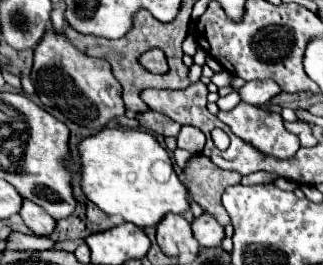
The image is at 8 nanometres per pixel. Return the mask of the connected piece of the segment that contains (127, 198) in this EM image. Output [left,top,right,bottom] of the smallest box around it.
[79,128,189,226]

